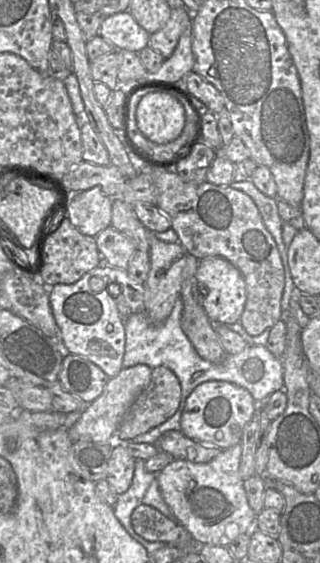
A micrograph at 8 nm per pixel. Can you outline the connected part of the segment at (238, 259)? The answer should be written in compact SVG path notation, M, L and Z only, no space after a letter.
M133 142L132 148L156 185L156 206L170 219L179 244L199 260L217 256L232 263L246 284L246 302L239 323L250 336L269 331L282 317L285 270L277 244L264 225L254 201L229 186L185 181L174 168L156 163Z

